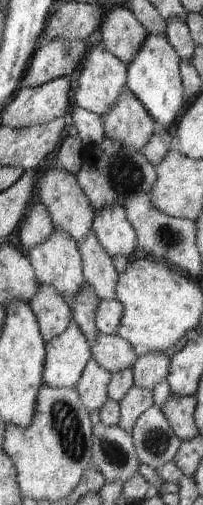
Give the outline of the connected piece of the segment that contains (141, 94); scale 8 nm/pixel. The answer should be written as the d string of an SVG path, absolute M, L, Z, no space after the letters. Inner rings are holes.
M149 34L136 51L133 61L126 66L128 90L164 130L176 123L186 108L179 64L180 59L167 38L164 35Z

